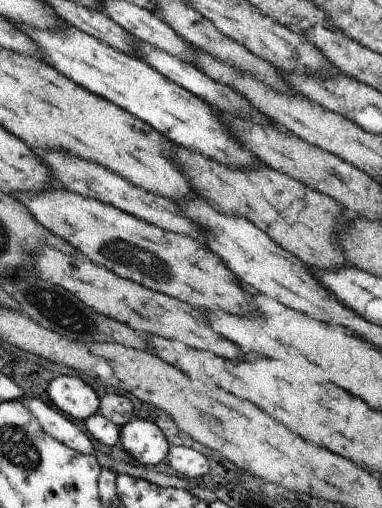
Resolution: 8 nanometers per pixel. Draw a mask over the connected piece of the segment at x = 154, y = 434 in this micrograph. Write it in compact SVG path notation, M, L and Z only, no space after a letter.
M135 418L120 427L121 446L139 465L154 468L156 464L166 462L167 439L163 430L151 420Z

